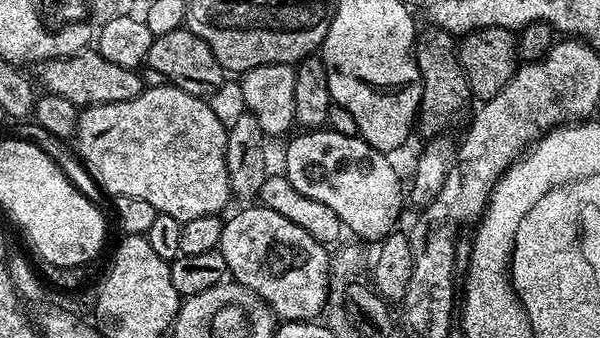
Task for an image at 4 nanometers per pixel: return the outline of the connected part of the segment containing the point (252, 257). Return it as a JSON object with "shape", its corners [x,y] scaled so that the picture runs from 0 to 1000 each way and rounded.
{"shape":[[[423,601],[418,618],[403,618],[392,642],[378,639],[370,669],[362,746],[373,754],[382,817],[395,840],[418,855],[457,923],[458,941],[472,953],[522,953],[528,941],[523,935],[545,911],[543,876],[550,867],[550,831],[553,834],[553,760],[545,728],[520,707],[520,695],[513,695],[507,672],[493,672],[487,648],[473,648],[473,636],[443,615],[442,607]]]}

